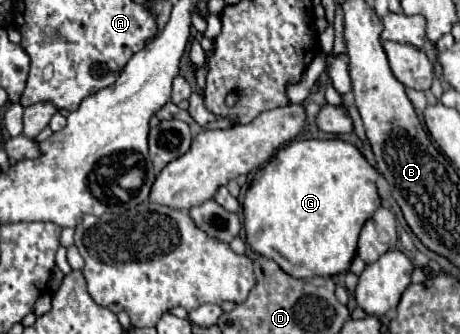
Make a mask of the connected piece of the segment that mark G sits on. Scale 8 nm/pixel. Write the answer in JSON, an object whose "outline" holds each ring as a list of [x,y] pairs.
{"outline":[[[297,140],[283,146],[265,168],[261,168],[243,200],[245,242],[269,260],[275,260],[283,272],[293,278],[335,276],[347,272],[357,250],[357,238],[365,220],[381,206],[377,194],[377,170],[365,156],[343,140]]]}

